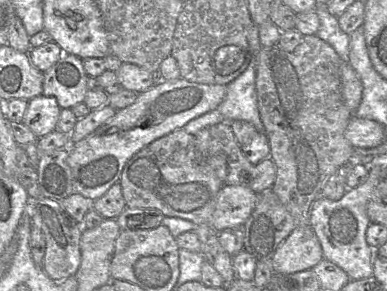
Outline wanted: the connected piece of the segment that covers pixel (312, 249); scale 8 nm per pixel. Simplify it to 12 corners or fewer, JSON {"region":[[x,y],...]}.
{"region":[[309,226],[277,248],[274,273],[311,270],[324,258]]}

